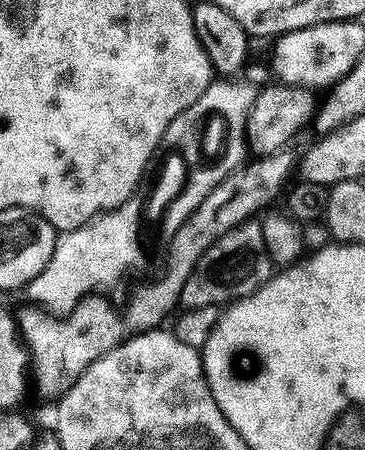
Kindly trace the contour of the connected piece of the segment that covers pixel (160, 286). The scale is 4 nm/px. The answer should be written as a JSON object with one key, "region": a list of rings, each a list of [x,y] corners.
{"region":[[[288,151],[278,153],[269,153],[268,156],[259,159],[249,160],[240,168],[234,170],[228,177],[222,179],[220,183],[211,191],[206,199],[202,200],[192,214],[182,223],[176,233],[171,234],[168,245],[168,258],[164,261],[165,273],[157,281],[152,281],[149,285],[140,285],[128,297],[128,302],[124,305],[124,310],[119,313],[110,302],[104,297],[98,295],[85,295],[66,315],[57,315],[49,312],[43,307],[32,307],[34,309],[24,309],[18,313],[18,333],[22,338],[22,345],[27,350],[27,356],[30,358],[30,377],[36,380],[36,389],[44,397],[53,397],[59,399],[63,397],[65,391],[73,385],[77,379],[82,376],[102,355],[109,353],[111,349],[116,349],[123,341],[129,337],[135,337],[137,333],[146,333],[165,324],[164,320],[168,316],[173,316],[172,308],[180,305],[180,296],[182,287],[186,287],[186,279],[190,279],[192,273],[196,270],[198,259],[209,249],[226,231],[238,227],[246,220],[257,216],[256,209],[264,211],[269,208],[268,205],[280,193],[280,188],[284,185],[284,179],[288,171],[294,167],[294,157],[288,154]]]}

